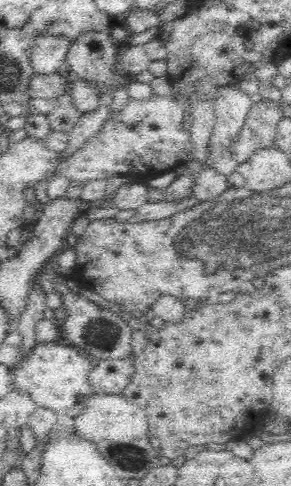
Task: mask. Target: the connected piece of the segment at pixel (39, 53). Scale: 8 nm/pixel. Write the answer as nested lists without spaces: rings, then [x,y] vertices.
[[[38,35],[31,53],[36,75],[51,75],[65,68],[64,62],[72,41],[63,35]]]

